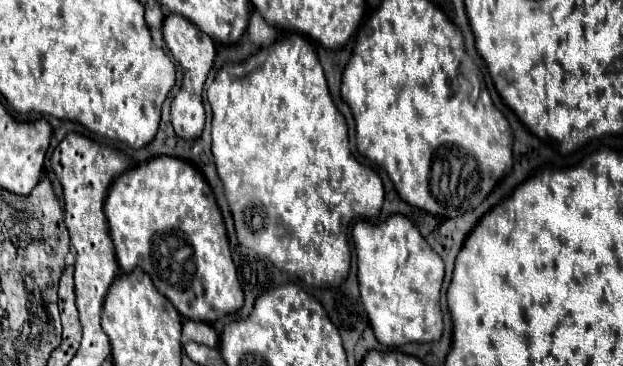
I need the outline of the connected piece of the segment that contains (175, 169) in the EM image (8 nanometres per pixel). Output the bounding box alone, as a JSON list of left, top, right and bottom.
[105,156,243,324]

